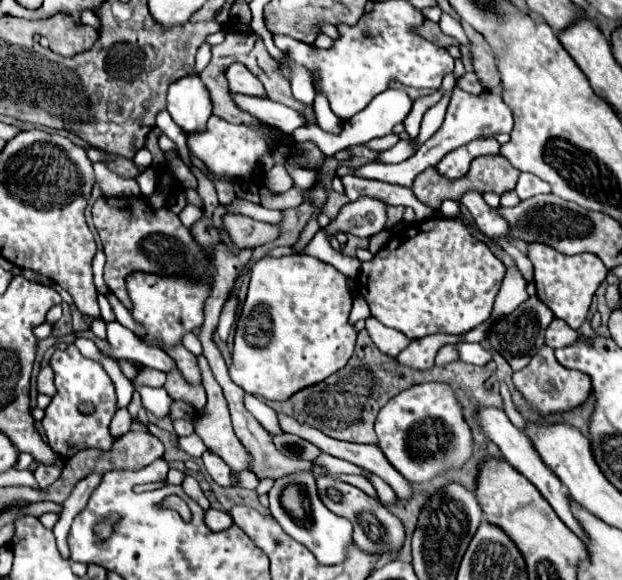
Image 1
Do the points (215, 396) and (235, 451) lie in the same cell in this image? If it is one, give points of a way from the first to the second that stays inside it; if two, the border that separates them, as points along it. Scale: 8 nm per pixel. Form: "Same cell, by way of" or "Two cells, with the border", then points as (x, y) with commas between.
Same cell, by way of (218, 425)

